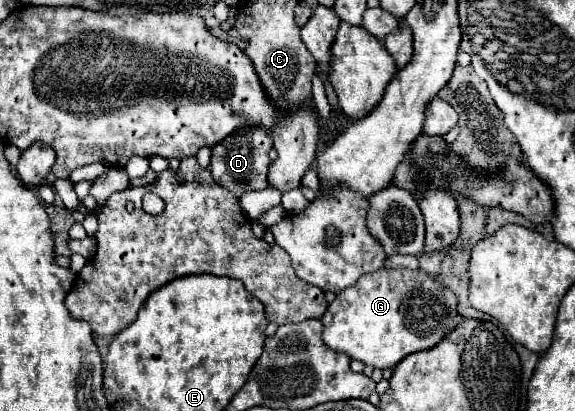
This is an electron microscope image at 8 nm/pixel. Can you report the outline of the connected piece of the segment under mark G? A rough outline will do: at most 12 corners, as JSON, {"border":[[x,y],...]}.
{"border":[[380,269],[340,291],[322,341],[394,367],[458,323],[422,271]]}

